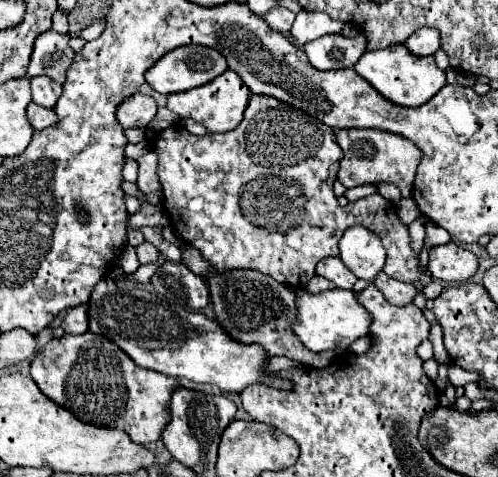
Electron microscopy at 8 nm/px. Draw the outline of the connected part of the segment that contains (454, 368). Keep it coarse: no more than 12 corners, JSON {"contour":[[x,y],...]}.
{"contour":[[450,364],[448,378],[453,386],[478,382],[481,376]]}

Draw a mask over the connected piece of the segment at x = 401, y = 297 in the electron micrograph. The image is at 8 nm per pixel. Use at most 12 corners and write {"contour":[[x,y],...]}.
{"contour":[[384,271],[372,283],[388,303],[408,305],[418,293]]}

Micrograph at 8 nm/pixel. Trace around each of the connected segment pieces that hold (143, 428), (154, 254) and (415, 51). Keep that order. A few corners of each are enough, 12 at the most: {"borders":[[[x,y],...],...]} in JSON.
{"borders":[[[90,331],[36,353],[30,375],[80,421],[160,439],[180,379]],[[147,241],[136,247],[138,259],[156,261],[157,248]],[[422,27],[406,39],[406,47],[418,57],[434,55],[440,33]]]}

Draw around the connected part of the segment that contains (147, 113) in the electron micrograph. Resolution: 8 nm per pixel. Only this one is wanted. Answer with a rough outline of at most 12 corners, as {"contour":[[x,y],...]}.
{"contour":[[134,93],[116,107],[124,129],[146,127],[156,101]]}

